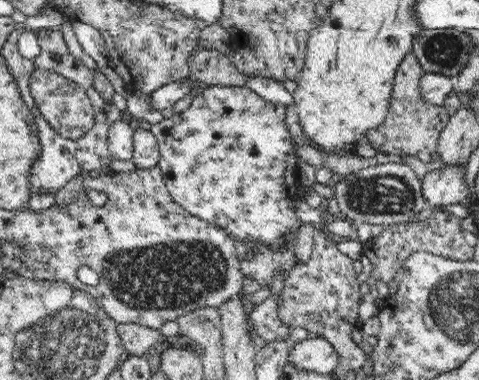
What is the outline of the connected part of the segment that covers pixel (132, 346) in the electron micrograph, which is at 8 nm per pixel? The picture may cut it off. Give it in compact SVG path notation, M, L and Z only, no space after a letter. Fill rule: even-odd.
M135 323L117 324L116 331L126 348L126 355L143 356L155 342L162 340L160 331Z

